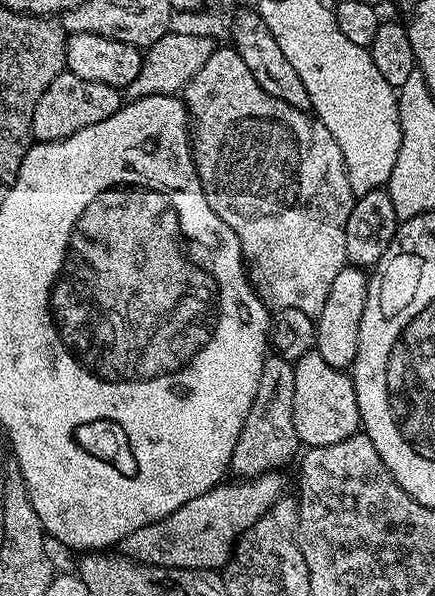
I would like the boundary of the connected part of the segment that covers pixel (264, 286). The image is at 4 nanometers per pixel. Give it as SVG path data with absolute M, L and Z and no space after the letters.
M216 46L215 52L209 57L205 65L194 73L192 79L181 92L181 98L187 104L187 114L191 124L191 151L195 154L195 168L197 177L201 181L201 189L205 193L205 201L209 201L209 209L237 233L237 241L241 245L243 262L247 269L247 279L251 288L255 290L255 296L272 312L281 309L301 309L301 313L317 317L321 309L325 309L325 301L329 298L329 289L337 273L341 273L343 267L348 266L345 253L345 225L349 221L349 213L355 204L356 195L351 192L349 177L345 169L345 157L341 157L341 149L337 141L333 141L333 133L325 129L325 125L316 119L314 114L293 109L293 105L285 105L285 101L277 101L277 97L269 97L257 81L253 81L253 73L249 73L245 61L235 51L234 46Z

